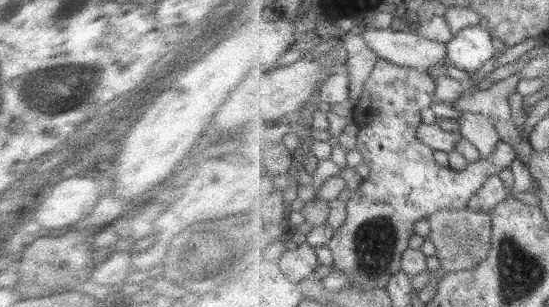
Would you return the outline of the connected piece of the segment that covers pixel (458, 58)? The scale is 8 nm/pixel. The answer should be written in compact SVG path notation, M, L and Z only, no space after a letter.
M464 27L447 44L449 64L469 73L480 70L496 54L494 38L489 27Z

